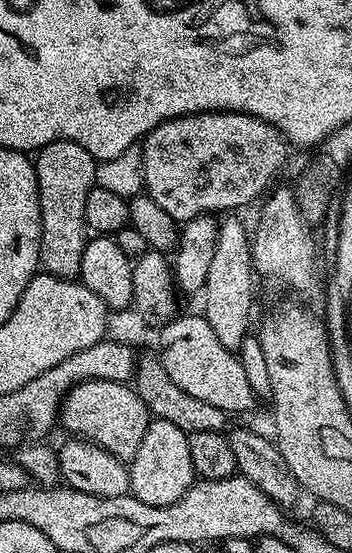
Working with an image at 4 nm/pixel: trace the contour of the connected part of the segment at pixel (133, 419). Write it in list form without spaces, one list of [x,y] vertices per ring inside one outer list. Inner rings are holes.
[[[85,380],[64,396],[61,405],[61,424],[71,431],[68,433],[72,437],[89,440],[124,462],[129,462],[137,454],[148,423],[147,407],[134,387],[112,380]]]

